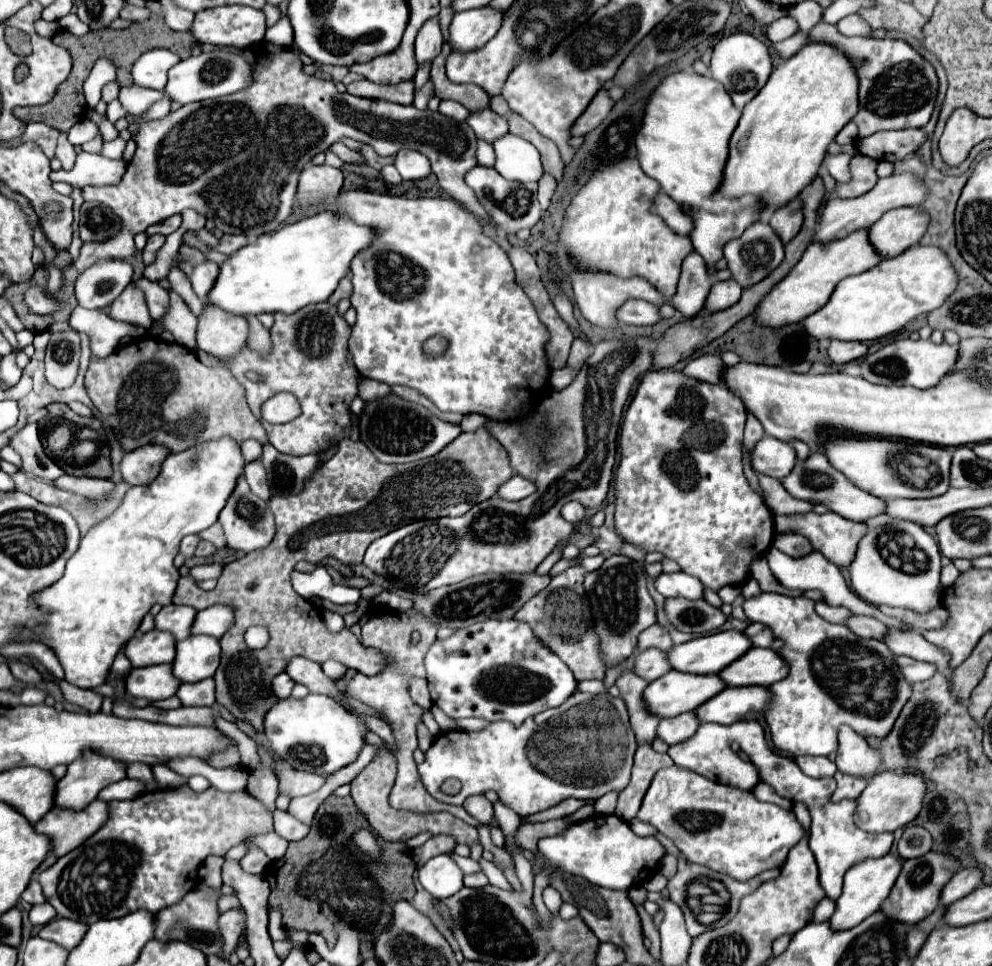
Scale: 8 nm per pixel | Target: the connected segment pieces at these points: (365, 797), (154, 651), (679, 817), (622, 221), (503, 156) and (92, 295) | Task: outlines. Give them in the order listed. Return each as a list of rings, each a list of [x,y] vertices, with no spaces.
[[[379,753],[353,781],[351,781],[351,797],[359,809],[359,813],[369,821],[371,829],[385,841],[407,841],[423,831],[429,831],[431,835],[451,835],[457,843],[465,843],[465,845],[475,845],[479,841],[479,833],[475,827],[463,823],[461,819],[455,819],[451,813],[427,813],[427,815],[419,815],[419,813],[411,813],[411,811],[395,811],[389,807],[387,797],[389,791],[393,787],[395,781],[395,757],[391,757],[391,753]]]
[[[149,631],[149,633],[137,633],[127,645],[125,645],[125,657],[131,661],[133,667],[149,667],[153,663],[171,663],[175,657],[175,641],[171,639],[171,633],[165,631]]]
[[[679,765],[657,771],[637,819],[657,827],[691,863],[725,873],[737,881],[749,881],[767,869],[783,867],[791,847],[805,837],[805,829],[793,811],[761,803],[751,791],[709,781]]]
[[[623,159],[619,163],[611,163],[611,167],[601,167],[567,207],[555,255],[567,257],[567,263],[571,263],[577,271],[611,273],[621,279],[643,277],[665,297],[665,303],[669,303],[677,291],[681,263],[693,251],[693,245],[689,237],[673,233],[665,225],[665,221],[653,211],[653,197],[657,193],[659,185],[643,173],[637,159]]]
[[[507,133],[493,143],[493,149],[497,155],[495,169],[503,177],[525,183],[537,181],[543,175],[539,151],[529,141]]]
[[[99,259],[87,267],[75,281],[79,305],[87,309],[109,307],[131,283],[133,267],[123,259]]]

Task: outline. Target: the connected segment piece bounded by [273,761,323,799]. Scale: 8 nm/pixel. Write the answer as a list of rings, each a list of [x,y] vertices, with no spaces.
[[[273,761],[273,771],[279,779],[279,793],[287,795],[289,799],[313,793],[323,785],[323,777],[307,771],[295,771],[283,761]]]

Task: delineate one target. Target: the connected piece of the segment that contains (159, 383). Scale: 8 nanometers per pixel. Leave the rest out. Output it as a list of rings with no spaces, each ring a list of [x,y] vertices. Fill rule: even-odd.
[[[141,337],[139,341],[131,341],[125,347],[119,347],[107,359],[91,359],[89,369],[85,373],[85,389],[101,417],[109,423],[115,433],[115,439],[125,451],[133,451],[137,447],[157,443],[167,447],[171,453],[185,451],[195,447],[197,443],[231,437],[235,443],[243,443],[247,439],[255,439],[259,443],[267,443],[267,433],[263,425],[251,413],[243,385],[233,377],[229,369],[223,367],[205,367],[197,355],[177,343],[159,343],[157,337]]]

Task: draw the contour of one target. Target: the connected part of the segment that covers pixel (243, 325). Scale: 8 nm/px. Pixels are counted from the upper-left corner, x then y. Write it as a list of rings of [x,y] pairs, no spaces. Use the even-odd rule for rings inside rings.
[[[207,307],[199,317],[197,345],[201,351],[233,359],[243,351],[249,339],[249,323],[243,317],[227,315],[217,307]]]

